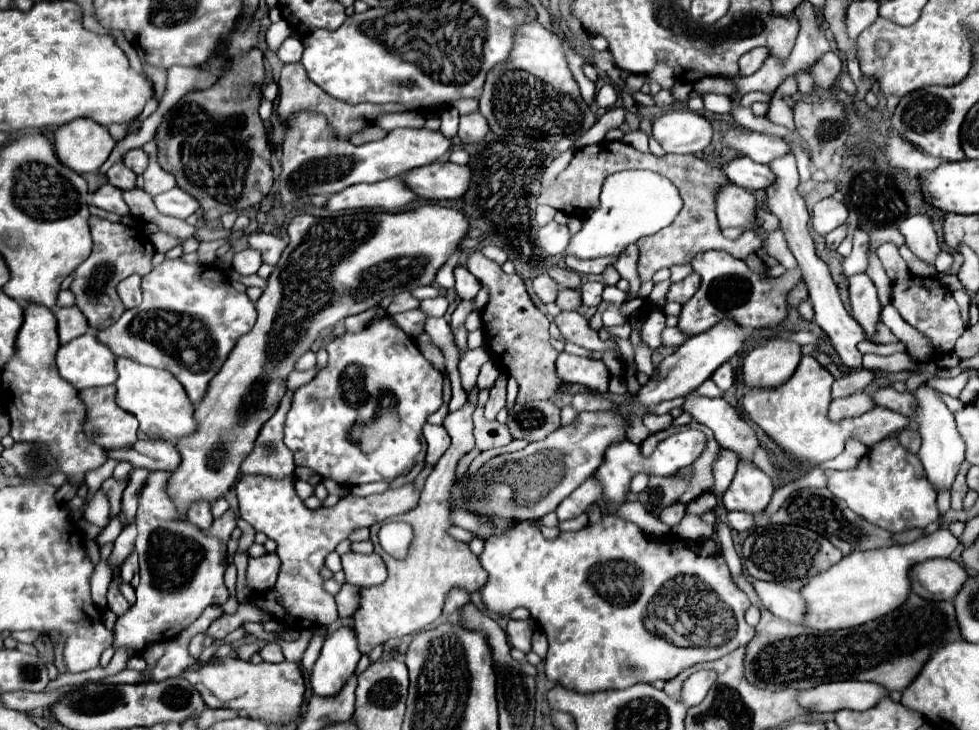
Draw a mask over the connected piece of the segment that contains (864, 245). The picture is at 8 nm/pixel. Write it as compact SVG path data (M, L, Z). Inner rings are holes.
M855 229L853 233L853 251L851 255L843 261L843 273L845 277L851 277L855 273L863 273L869 265L869 235L861 229Z

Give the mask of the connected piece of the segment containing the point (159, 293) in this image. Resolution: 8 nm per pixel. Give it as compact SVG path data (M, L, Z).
M165 259L143 277L141 287L143 303L127 309L111 327L95 331L95 337L115 355L167 369L185 387L189 399L199 403L237 339L255 325L255 303L245 293L235 291L221 269L189 265L183 259Z

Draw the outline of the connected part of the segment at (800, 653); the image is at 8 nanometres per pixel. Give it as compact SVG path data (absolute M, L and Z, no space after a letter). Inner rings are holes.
M737 577L735 583L743 589L751 603L761 609L761 621L755 627L755 637L747 645L745 657L745 677L753 685L769 687L771 683L781 683L795 689L811 689L827 681L861 679L885 685L891 691L903 691L919 675L931 653L949 641L959 641L961 631L957 625L953 601L927 601L919 595L911 595L905 605L897 611L861 625L859 629L841 629L835 633L813 631L803 625L791 625L771 615L755 595L755 589L745 579ZM807 683L807 685L793 685Z

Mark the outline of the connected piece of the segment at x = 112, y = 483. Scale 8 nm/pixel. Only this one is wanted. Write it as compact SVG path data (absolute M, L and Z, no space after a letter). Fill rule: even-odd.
M109 477L101 487L105 491L105 495L109 497L109 501L111 501L111 517L115 517L121 511L121 495L123 495L125 487L127 487L127 479L115 481L113 477Z

